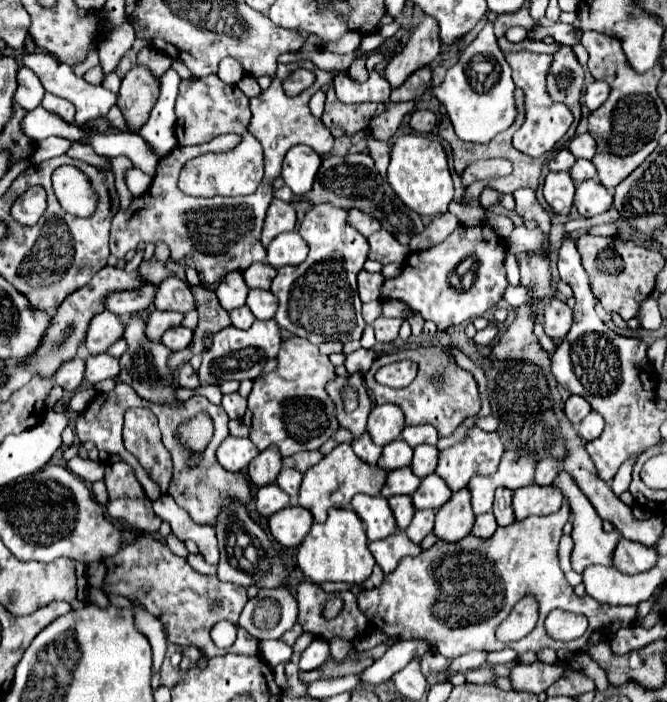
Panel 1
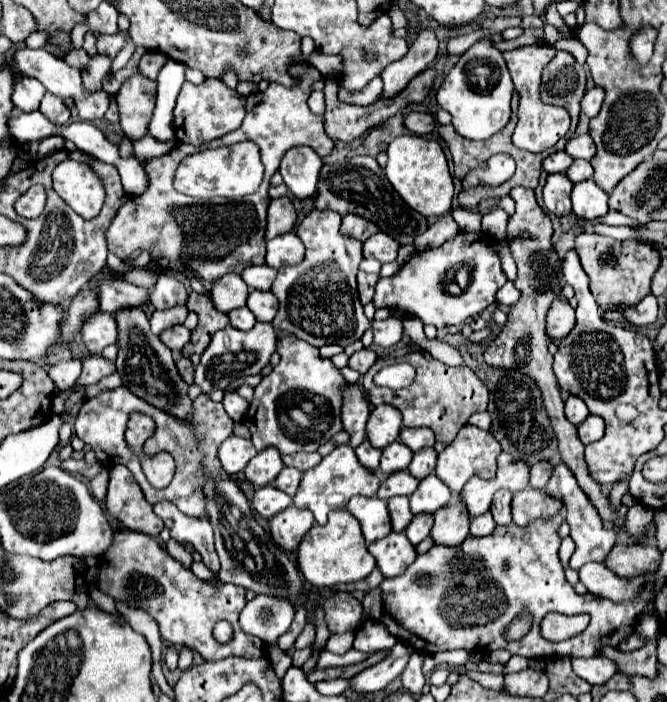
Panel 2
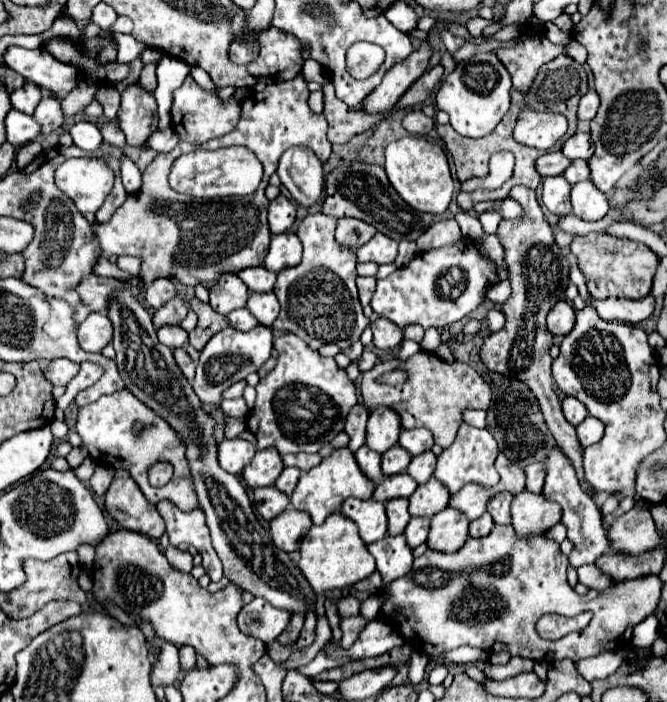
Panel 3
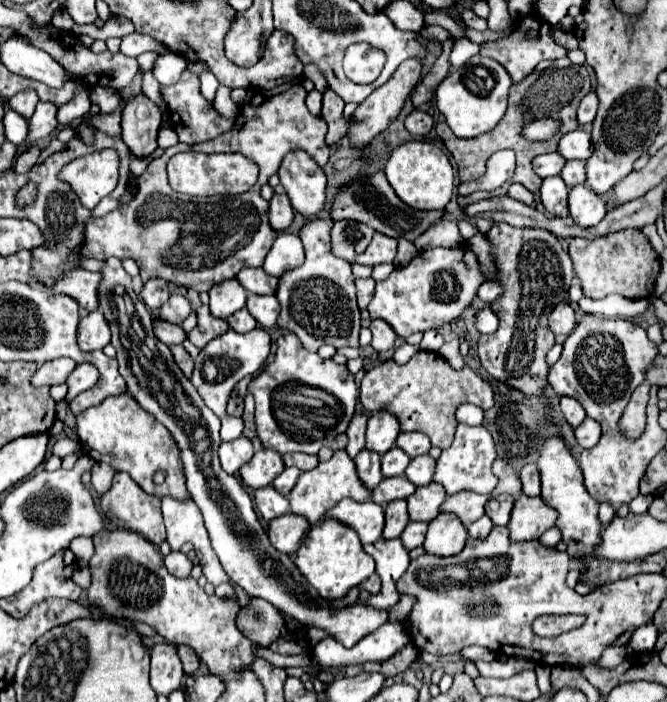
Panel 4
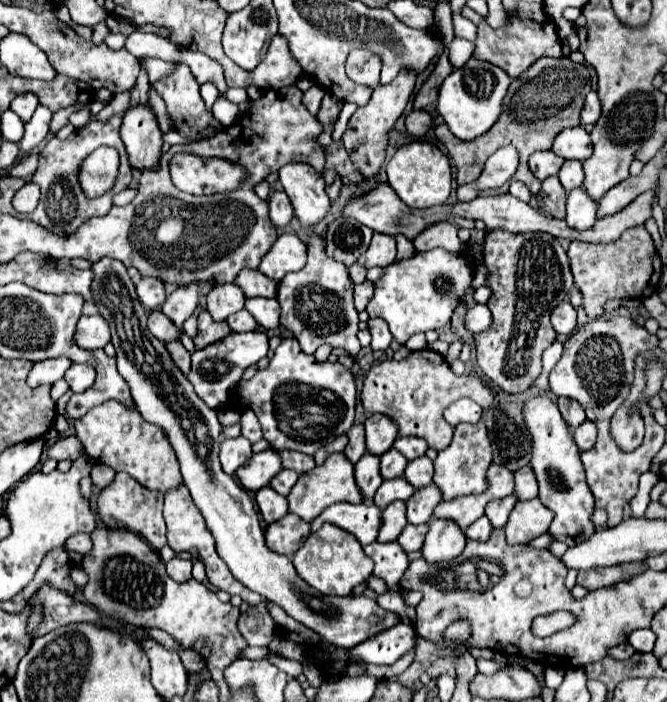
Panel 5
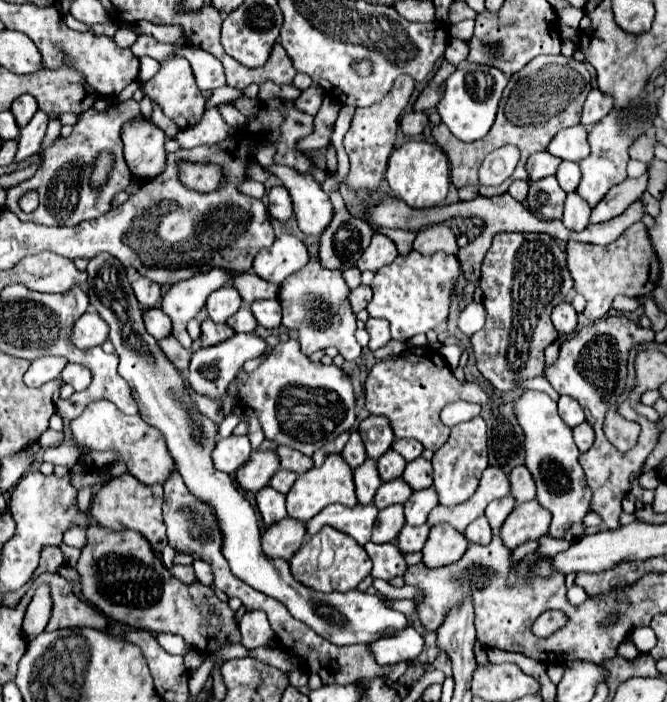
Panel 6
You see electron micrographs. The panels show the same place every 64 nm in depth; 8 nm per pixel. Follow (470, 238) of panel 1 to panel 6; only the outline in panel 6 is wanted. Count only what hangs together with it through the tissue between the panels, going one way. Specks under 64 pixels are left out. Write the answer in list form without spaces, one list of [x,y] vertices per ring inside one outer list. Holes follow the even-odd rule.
[[[412,250],[408,256],[398,256],[390,266],[376,272],[372,280],[374,296],[366,310],[374,318],[388,320],[392,338],[406,342],[412,336],[424,334],[446,322],[450,294],[460,274],[462,270],[456,256],[444,252],[436,252],[436,256],[422,256],[420,252]]]

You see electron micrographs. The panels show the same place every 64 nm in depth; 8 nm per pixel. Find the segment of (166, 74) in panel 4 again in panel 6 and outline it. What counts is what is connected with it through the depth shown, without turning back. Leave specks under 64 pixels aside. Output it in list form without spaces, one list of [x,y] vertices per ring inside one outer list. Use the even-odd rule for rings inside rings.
[[[142,56],[142,58],[140,58],[140,74],[142,74],[140,78],[150,80],[150,76],[156,74],[156,68],[160,68],[160,66],[158,66],[158,60],[148,58],[148,56]]]

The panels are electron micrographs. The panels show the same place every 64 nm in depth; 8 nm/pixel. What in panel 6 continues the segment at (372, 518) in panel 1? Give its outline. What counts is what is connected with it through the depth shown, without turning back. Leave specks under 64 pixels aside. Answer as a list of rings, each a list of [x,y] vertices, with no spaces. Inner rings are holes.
[[[330,504],[322,512],[318,512],[310,522],[306,522],[308,536],[314,536],[320,532],[322,526],[332,526],[348,536],[352,536],[360,546],[370,542],[372,528],[378,516],[378,508],[374,504],[368,504],[368,508],[344,508],[342,504]]]

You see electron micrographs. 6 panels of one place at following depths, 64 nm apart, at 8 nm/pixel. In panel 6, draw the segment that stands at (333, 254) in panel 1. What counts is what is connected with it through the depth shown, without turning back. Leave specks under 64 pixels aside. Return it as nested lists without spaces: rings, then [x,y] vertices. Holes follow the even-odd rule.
[[[310,258],[310,262],[300,272],[284,280],[280,286],[278,302],[282,306],[282,324],[300,332],[300,346],[306,356],[328,346],[334,346],[348,362],[360,356],[362,348],[354,338],[356,316],[348,308],[348,292],[350,288],[346,286],[342,272],[328,272],[326,268],[320,268],[318,258]]]

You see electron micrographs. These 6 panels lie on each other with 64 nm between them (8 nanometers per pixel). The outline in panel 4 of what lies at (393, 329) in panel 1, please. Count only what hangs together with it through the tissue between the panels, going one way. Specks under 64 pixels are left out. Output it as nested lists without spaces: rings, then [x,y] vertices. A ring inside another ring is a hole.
[[[372,320],[370,330],[372,330],[372,348],[376,352],[384,352],[384,350],[394,348],[396,334],[392,332],[392,328],[384,320]]]

